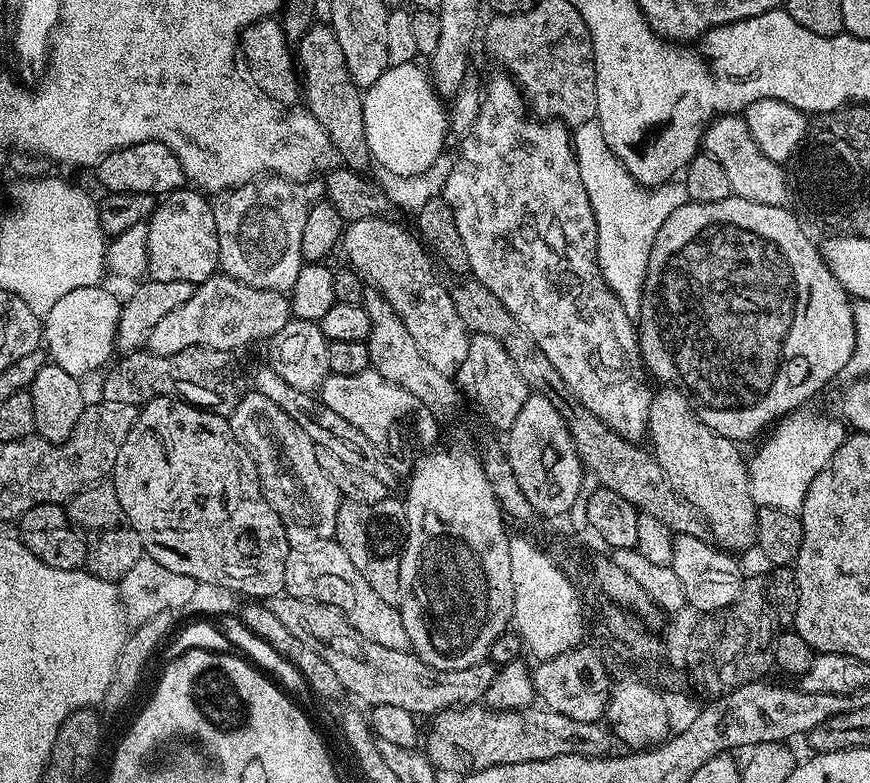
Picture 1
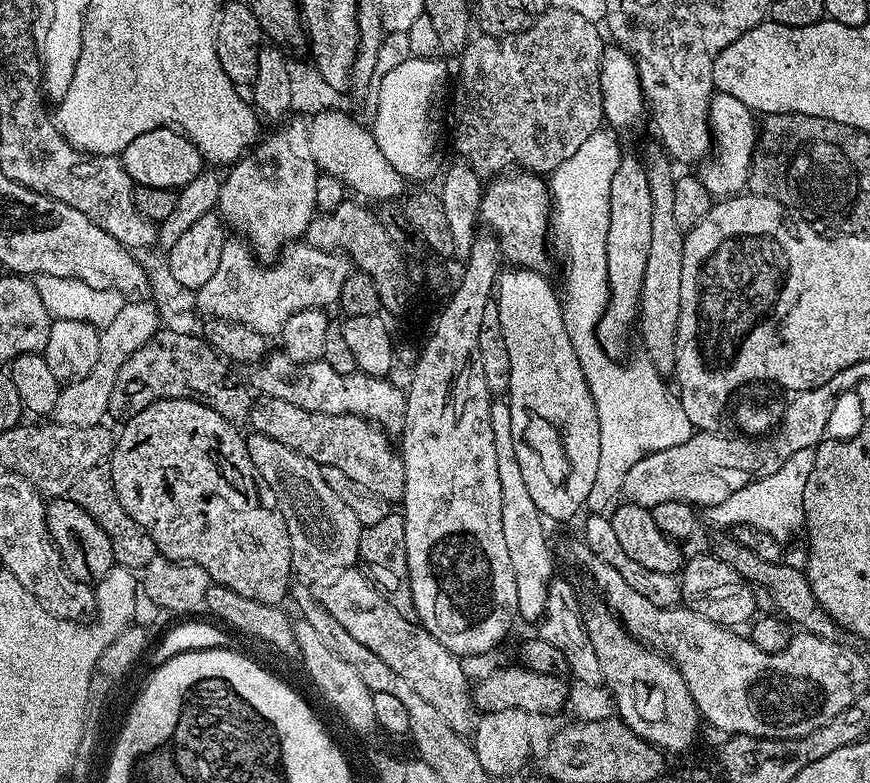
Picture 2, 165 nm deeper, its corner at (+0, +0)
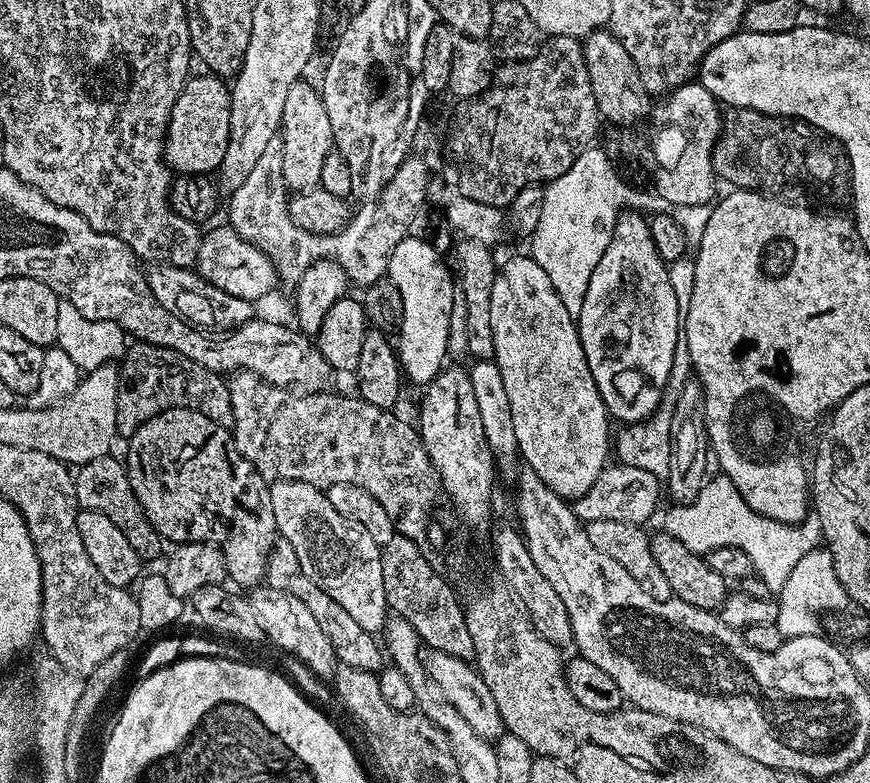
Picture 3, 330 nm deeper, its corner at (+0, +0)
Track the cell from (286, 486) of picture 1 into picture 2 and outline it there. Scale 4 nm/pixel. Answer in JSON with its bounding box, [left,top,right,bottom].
[247,432,362,578]

